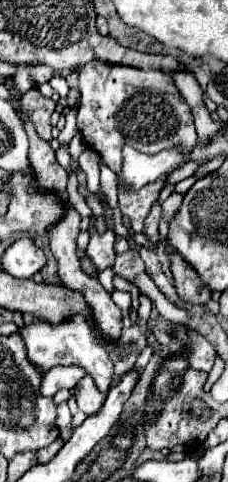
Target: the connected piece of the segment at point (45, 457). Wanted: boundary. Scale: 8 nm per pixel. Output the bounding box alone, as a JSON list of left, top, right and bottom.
[36,438,64,464]

